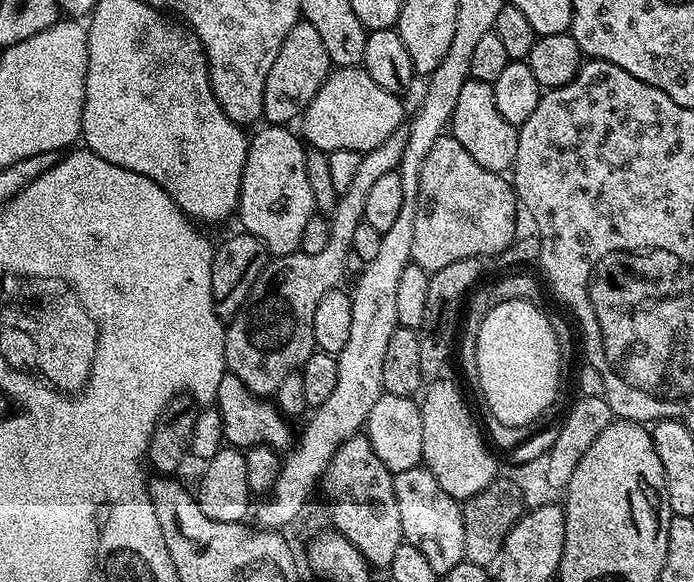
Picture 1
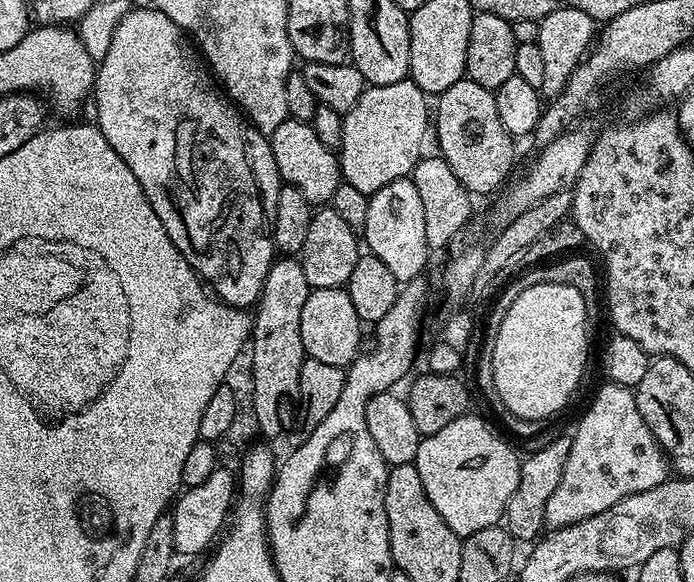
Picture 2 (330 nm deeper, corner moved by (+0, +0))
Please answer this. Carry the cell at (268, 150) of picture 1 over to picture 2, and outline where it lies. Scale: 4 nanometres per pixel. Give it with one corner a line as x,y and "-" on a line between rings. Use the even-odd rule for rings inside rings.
284,120
278,130
270,135
274,162
280,171
280,179
284,184
294,186
314,206
324,206
329,203
342,182
340,162
337,153
318,139
311,123
306,121

